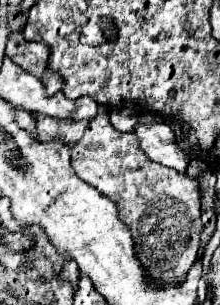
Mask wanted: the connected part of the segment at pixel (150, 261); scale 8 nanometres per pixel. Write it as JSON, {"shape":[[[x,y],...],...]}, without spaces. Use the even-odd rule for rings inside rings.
{"shape":[[[101,106],[83,138],[71,146],[71,166],[79,178],[117,204],[121,222],[131,230],[137,256],[149,276],[163,284],[179,282],[193,266],[199,250],[203,230],[199,184],[183,172],[151,162],[131,132],[117,132],[109,124],[109,114],[110,110]]]}

